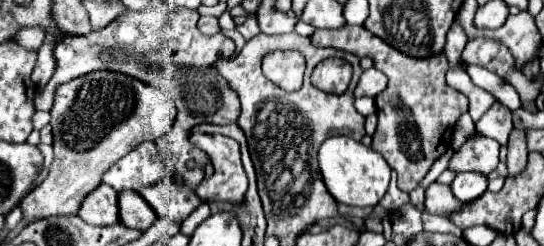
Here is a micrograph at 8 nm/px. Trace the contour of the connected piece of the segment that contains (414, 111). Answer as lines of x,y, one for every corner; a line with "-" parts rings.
363,26
317,30
311,40
319,46
333,46
337,50
353,52
359,58
369,56
373,58
377,70
389,78
387,88
377,96
379,124
373,134
373,148
397,172
399,190
411,192
417,188
421,178
429,172
431,164
447,152
453,126
457,118
467,112
469,104
465,94
449,88
445,82
445,72
449,68
445,52
441,52
441,56
427,56
425,60
417,60
415,56
403,54
401,50
385,44

